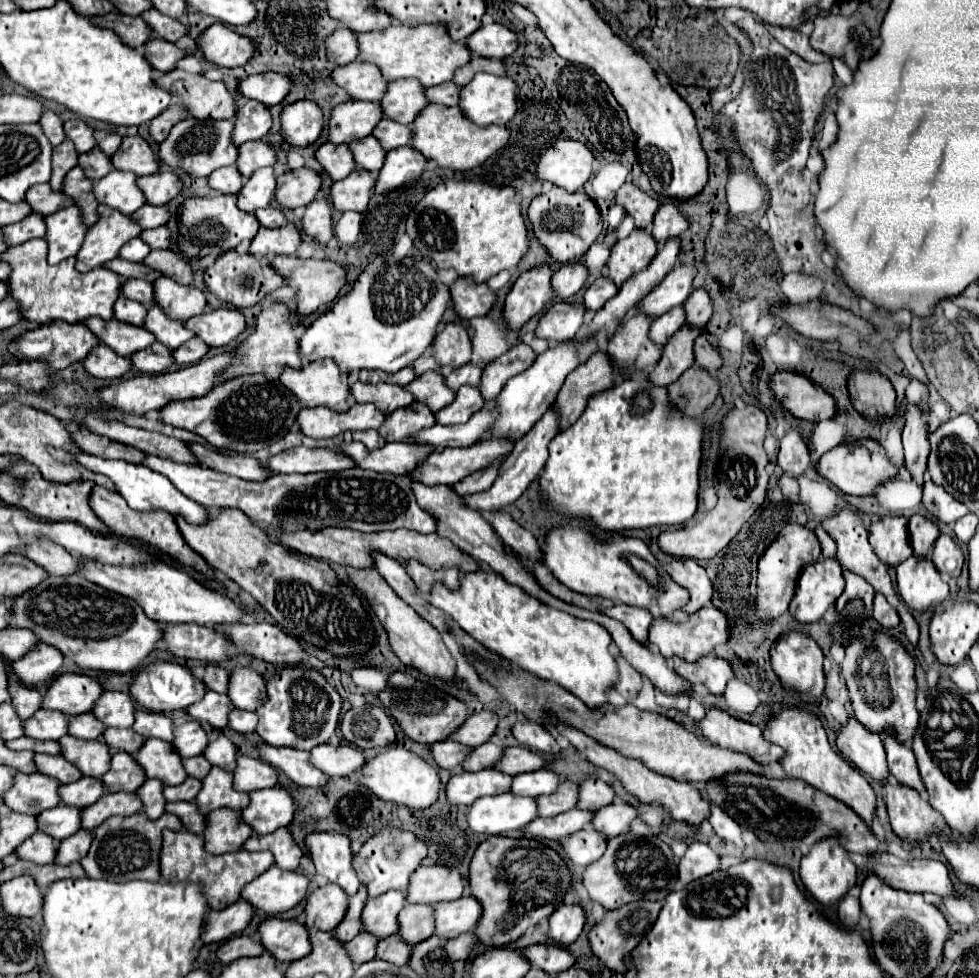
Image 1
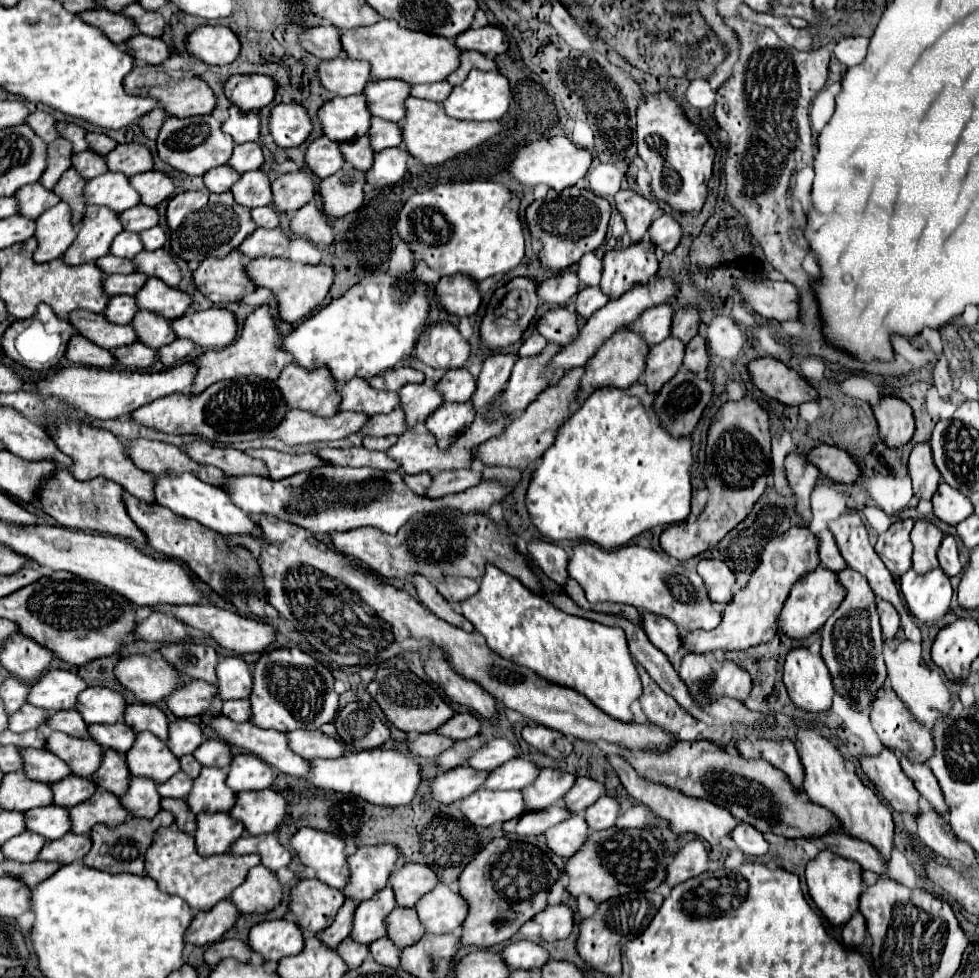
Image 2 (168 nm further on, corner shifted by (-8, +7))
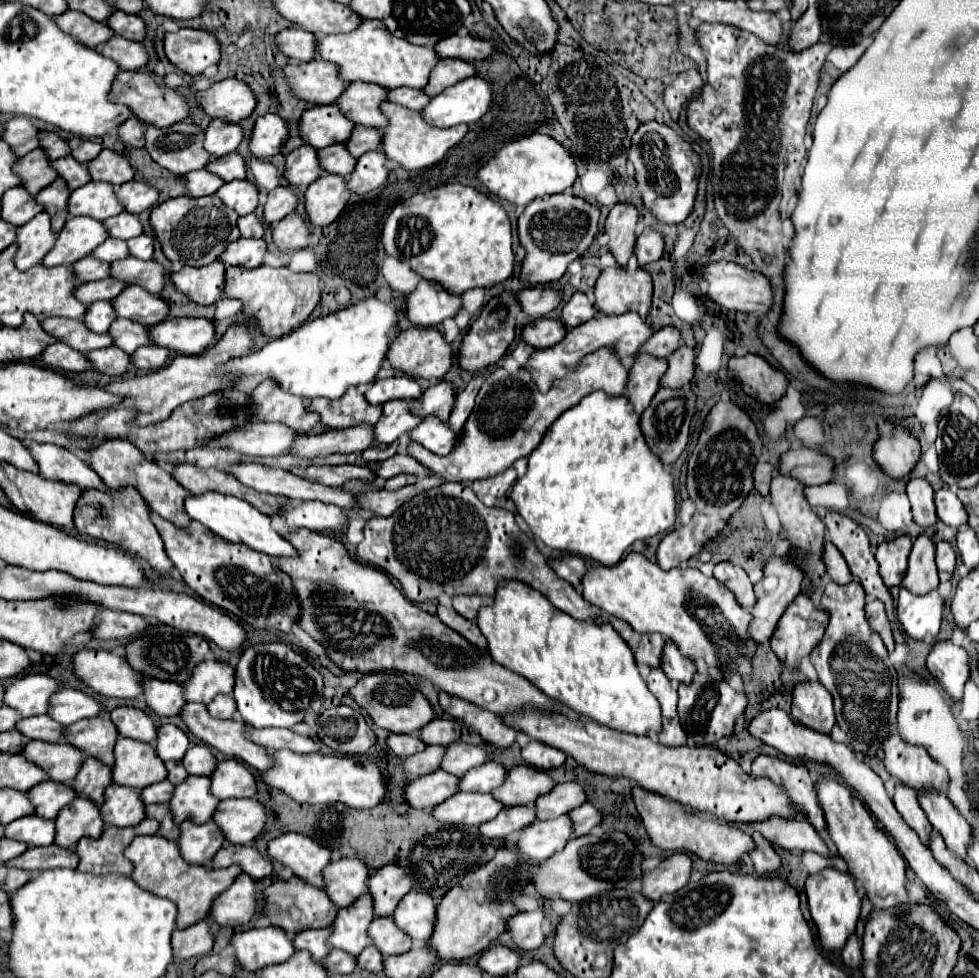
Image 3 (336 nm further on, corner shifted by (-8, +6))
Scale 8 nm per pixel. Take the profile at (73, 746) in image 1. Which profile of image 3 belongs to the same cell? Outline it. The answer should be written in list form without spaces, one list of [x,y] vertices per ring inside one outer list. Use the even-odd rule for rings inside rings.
[[[28,740],[28,744],[24,744],[22,754],[28,756],[32,764],[40,764],[40,768],[48,772],[50,780],[62,784],[70,784],[70,780],[74,780],[80,762],[84,760],[84,752],[72,748],[70,744],[42,742],[42,740]]]

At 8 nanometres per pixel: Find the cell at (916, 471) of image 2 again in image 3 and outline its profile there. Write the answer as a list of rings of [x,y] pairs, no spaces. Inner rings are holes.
[[[910,478],[908,482],[908,500],[912,504],[912,516],[914,522],[922,528],[936,524],[936,508],[934,508],[934,490],[926,480]]]

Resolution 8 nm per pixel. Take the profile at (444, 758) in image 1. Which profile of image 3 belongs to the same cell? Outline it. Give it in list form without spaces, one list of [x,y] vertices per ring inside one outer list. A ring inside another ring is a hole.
[[[388,734],[386,744],[400,758],[412,756],[412,754],[416,754],[416,752],[426,748],[426,744],[416,734],[412,734],[412,736],[408,736],[408,734]]]

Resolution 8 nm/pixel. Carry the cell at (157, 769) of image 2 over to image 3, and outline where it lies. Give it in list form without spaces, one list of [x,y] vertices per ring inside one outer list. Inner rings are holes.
[[[118,738],[114,752],[116,760],[112,766],[112,780],[116,784],[142,790],[150,784],[166,780],[166,766],[150,744]]]

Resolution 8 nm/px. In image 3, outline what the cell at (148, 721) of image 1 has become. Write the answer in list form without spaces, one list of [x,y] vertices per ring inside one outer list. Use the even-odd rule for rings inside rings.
[[[118,706],[110,710],[110,720],[116,724],[118,734],[124,738],[132,738],[148,744],[156,740],[156,726],[150,720],[150,716],[146,716],[142,710]]]

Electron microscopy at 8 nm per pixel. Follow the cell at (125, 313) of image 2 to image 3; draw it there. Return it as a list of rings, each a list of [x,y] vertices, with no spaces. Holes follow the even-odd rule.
[[[92,302],[84,314],[84,324],[88,324],[92,332],[108,332],[114,318],[116,314],[110,302]]]

